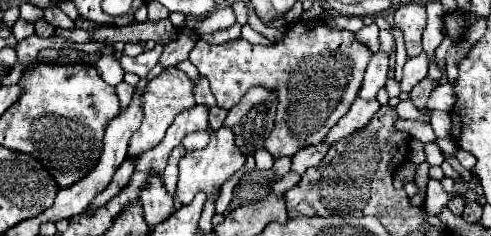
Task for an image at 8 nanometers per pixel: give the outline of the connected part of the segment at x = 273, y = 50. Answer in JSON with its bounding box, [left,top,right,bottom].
[190,20,370,158]

